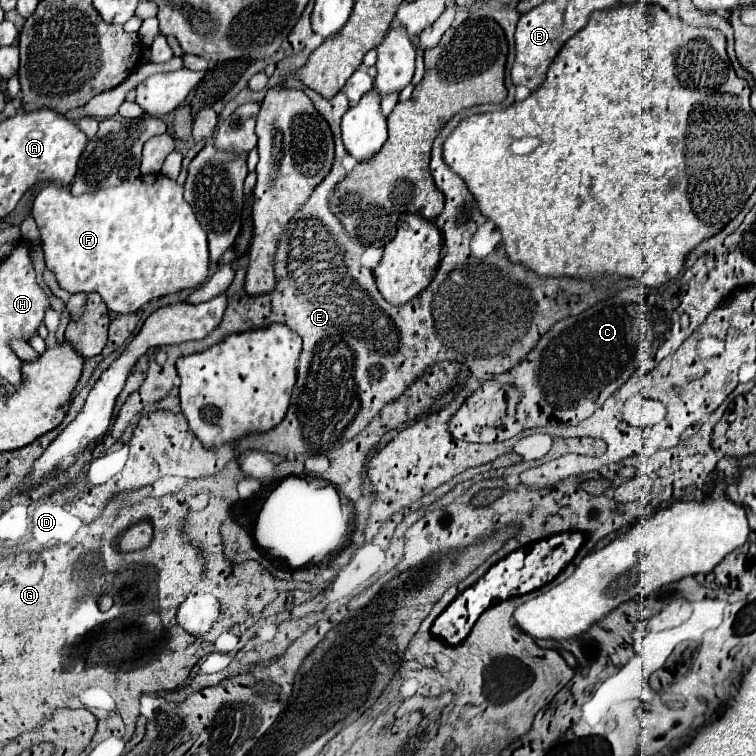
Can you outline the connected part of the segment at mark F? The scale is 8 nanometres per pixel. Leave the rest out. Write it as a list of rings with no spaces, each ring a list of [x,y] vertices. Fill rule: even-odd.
[[[146,174],[118,186],[74,196],[68,186],[44,186],[32,204],[32,216],[40,230],[46,268],[56,274],[62,290],[70,294],[98,292],[116,314],[138,312],[154,298],[200,286],[208,276],[208,240],[190,204],[182,196],[182,186],[164,174]]]

